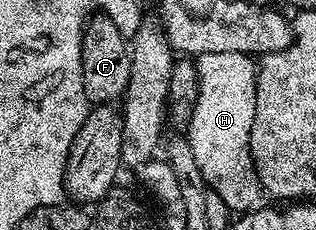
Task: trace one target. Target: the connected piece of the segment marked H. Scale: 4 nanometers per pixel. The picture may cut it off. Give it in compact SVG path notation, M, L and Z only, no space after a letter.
M212 51L196 56L197 100L189 118L187 138L195 163L199 167L208 190L214 191L227 203L233 213L258 211L263 206L263 188L251 166L249 142L255 121L255 97L257 96L258 64L243 53L223 53Z

